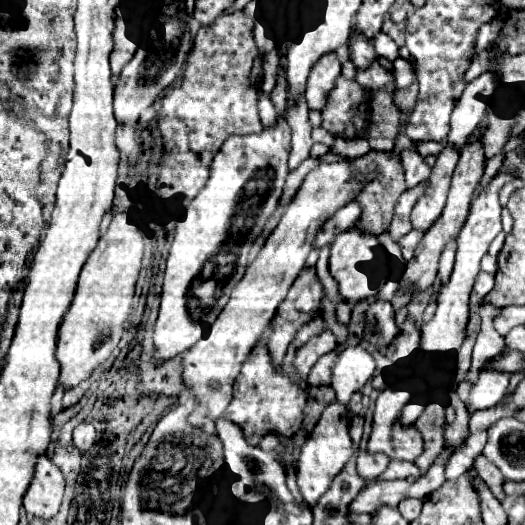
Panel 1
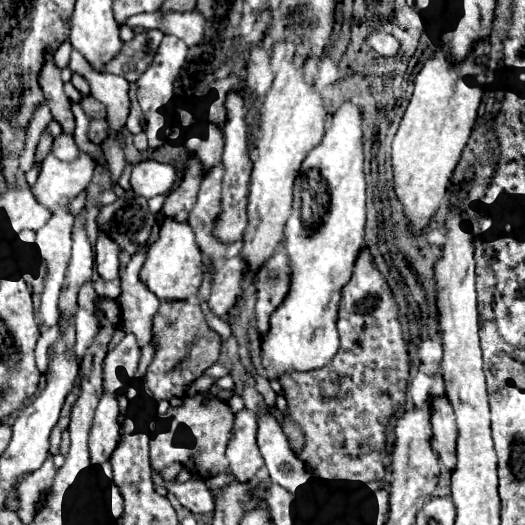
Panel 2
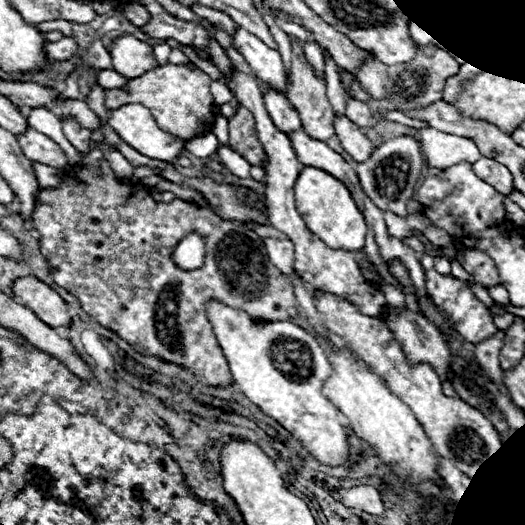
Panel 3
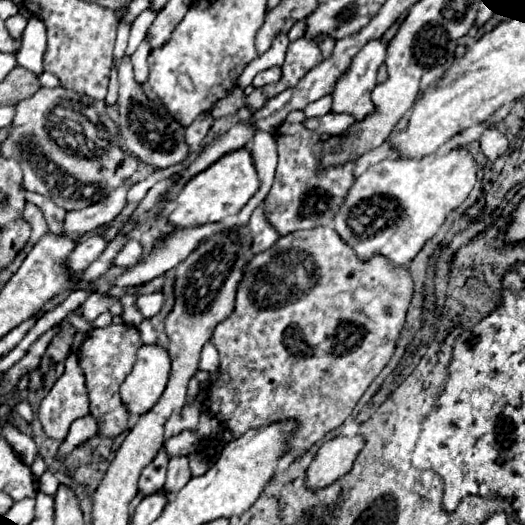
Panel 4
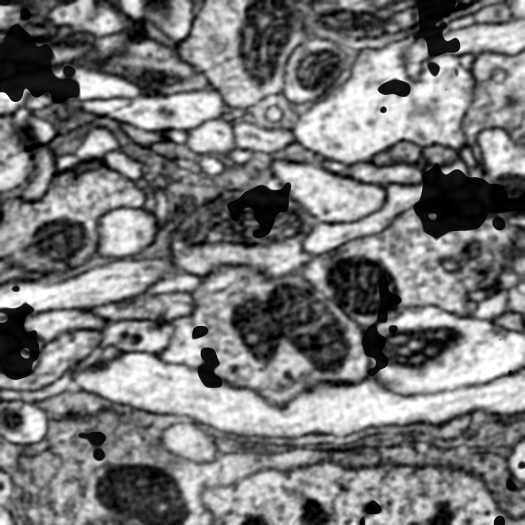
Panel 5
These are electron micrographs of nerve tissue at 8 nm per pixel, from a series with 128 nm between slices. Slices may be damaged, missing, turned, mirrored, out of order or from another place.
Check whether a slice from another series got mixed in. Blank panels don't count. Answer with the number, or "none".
none

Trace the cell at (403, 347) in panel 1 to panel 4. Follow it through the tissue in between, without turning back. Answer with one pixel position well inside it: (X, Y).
(76, 221)

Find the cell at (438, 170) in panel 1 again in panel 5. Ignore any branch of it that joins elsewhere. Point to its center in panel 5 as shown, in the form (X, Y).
(215, 165)

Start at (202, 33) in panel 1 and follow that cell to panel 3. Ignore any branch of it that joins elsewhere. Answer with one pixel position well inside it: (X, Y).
(109, 242)

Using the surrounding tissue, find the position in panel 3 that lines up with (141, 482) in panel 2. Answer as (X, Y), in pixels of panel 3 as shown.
(178, 26)

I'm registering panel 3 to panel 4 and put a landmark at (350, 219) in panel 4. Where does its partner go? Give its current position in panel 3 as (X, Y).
(299, 353)

